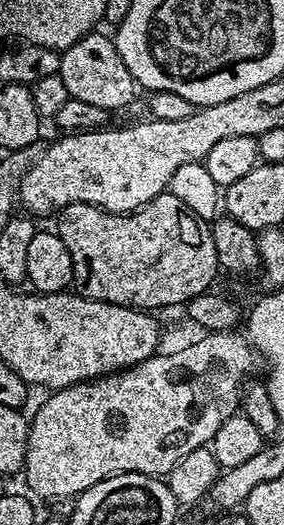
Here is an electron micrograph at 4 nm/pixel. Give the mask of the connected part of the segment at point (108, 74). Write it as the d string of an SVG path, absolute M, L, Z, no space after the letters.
M96 34L83 35L66 48L60 56L59 75L66 84L69 99L86 101L86 105L98 105L100 109L114 113L118 107L124 107L131 101L132 94L138 91L138 84L130 69L126 69L126 61L122 61L115 42L109 36L107 39Z

